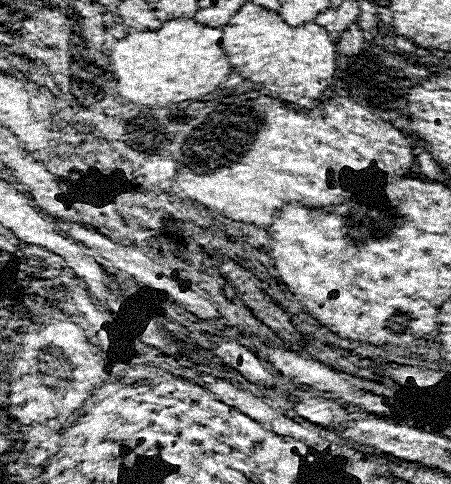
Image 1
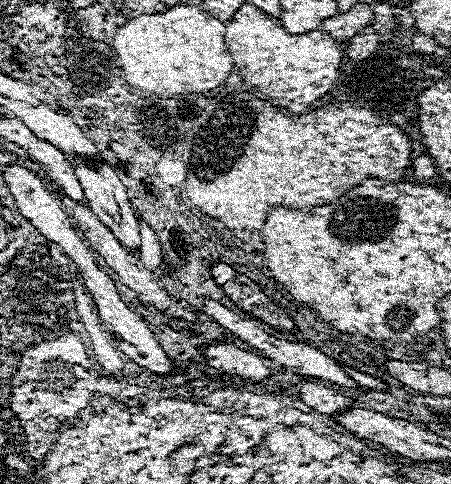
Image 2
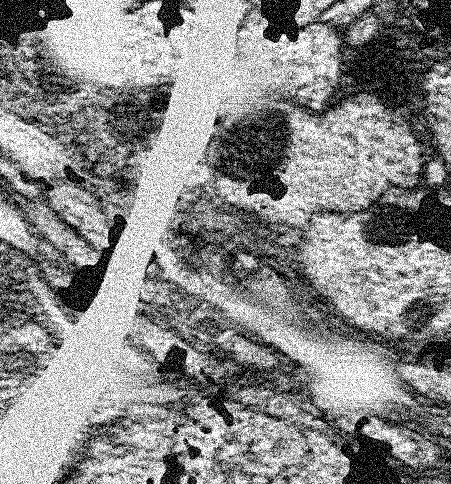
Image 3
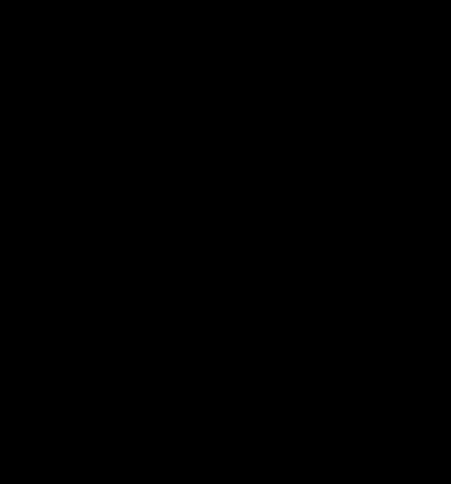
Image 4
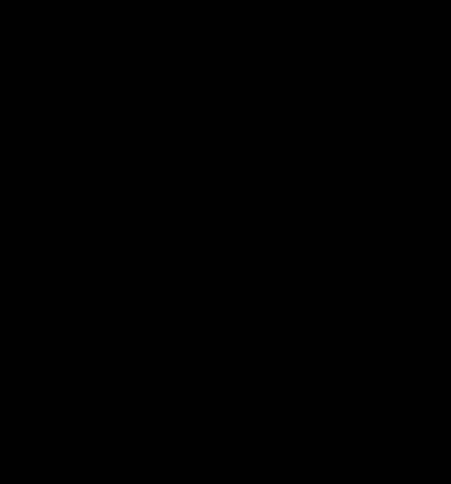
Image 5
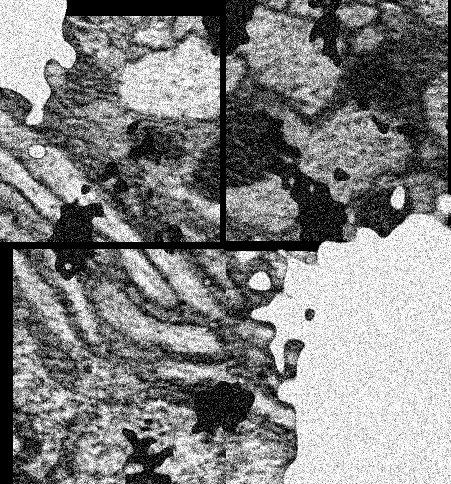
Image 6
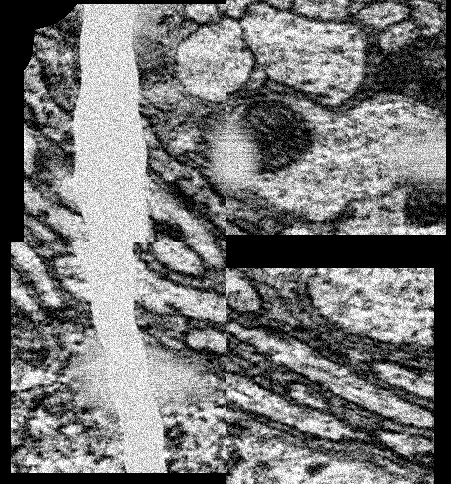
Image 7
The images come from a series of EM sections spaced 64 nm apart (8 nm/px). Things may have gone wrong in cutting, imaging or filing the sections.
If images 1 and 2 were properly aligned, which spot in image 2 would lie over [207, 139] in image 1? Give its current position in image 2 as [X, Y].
[209, 140]

